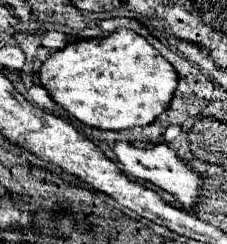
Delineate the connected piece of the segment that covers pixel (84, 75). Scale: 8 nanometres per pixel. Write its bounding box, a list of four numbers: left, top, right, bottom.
[40,27,178,131]

